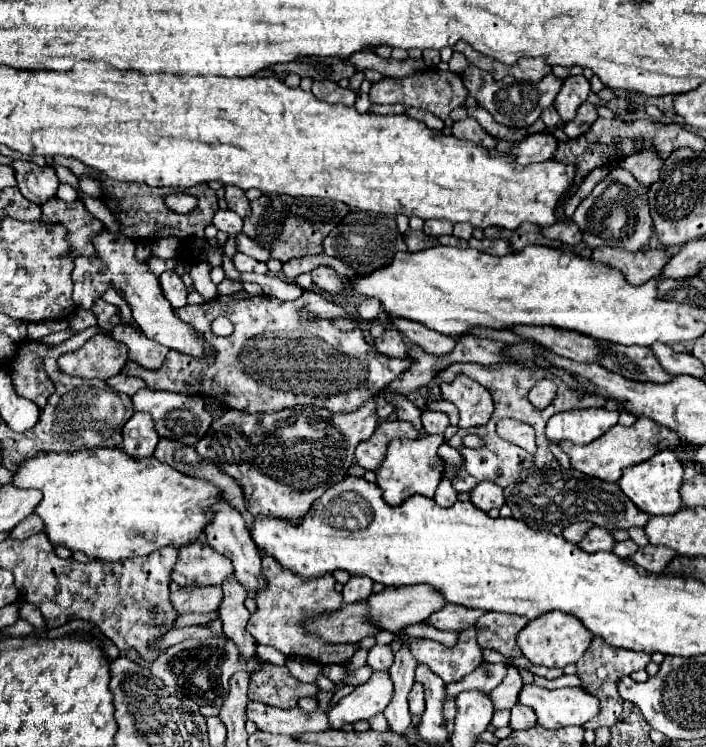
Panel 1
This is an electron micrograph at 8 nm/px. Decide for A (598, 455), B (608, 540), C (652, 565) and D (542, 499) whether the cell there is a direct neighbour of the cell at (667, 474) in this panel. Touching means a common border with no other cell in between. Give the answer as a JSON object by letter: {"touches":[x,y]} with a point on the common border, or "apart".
{"A":{"touches":[642,461]},"B":"apart","C":"apart","D":{"touches":[632,501]}}

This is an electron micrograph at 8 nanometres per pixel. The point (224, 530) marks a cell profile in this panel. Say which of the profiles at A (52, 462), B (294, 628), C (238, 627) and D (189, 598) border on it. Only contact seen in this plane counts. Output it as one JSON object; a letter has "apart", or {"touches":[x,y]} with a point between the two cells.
{"A":{"touches":[209,522]},"B":{"touches":[262,575]},"C":{"touches":[241,583]},"D":"apart"}

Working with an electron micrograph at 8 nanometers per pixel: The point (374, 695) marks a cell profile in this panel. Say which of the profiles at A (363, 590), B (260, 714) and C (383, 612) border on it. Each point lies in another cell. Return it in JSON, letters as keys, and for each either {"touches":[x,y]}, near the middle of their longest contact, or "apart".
{"A":"apart","B":{"touches":[328,720]},"C":"apart"}

